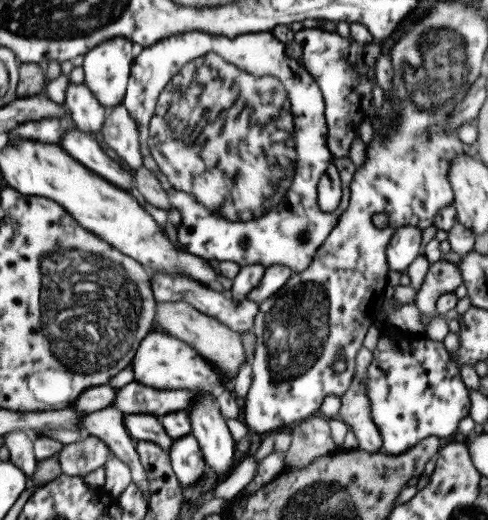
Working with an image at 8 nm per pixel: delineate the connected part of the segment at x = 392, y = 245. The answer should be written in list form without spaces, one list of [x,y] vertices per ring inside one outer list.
[[[405,225],[396,228],[387,247],[389,271],[404,273],[407,265],[420,255],[420,245],[422,236],[419,227]]]

